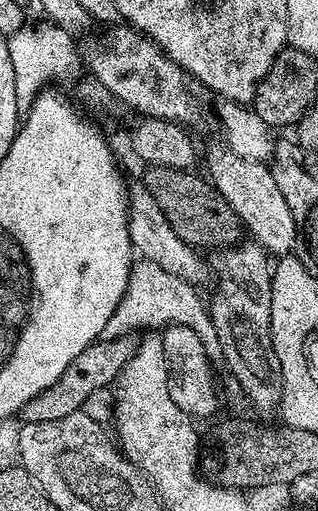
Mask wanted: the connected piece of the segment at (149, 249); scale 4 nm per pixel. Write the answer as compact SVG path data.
M136 182L136 185L133 183L128 193L128 229L133 249L143 259L154 262L154 266L162 266L162 270L176 274L178 278L191 284L203 286L207 280L209 283L209 261L203 260L200 257L203 255L197 249L193 248L191 244L182 242L182 238L178 238L178 234L174 234L174 226L170 226L170 222L166 222L166 214L162 214L158 202L154 202L150 190L146 190L146 186L142 182Z

